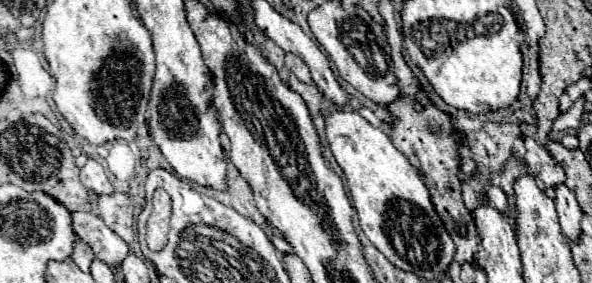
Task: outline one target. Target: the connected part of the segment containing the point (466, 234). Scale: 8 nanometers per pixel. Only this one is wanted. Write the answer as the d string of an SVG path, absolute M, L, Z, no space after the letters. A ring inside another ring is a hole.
M420 91L418 99L422 101L424 109L418 113L414 111L414 99L400 95L400 99L396 99L392 105L388 105L388 109L396 115L396 121L390 127L390 139L396 145L398 151L402 151L406 155L406 159L418 169L418 173L422 175L430 195L432 195L432 203L438 211L438 215L444 221L444 227L448 229L454 245L456 245L456 255L454 261L464 265L464 263L476 263L478 261L478 233L476 233L476 225L472 221L470 211L466 209L466 205L462 203L462 193L460 193L460 179L458 179L458 165L460 159L456 155L456 147L458 147L458 137L460 133L456 129L452 129L450 123L450 115L446 115L444 111L440 111L438 107L434 107L426 93Z

